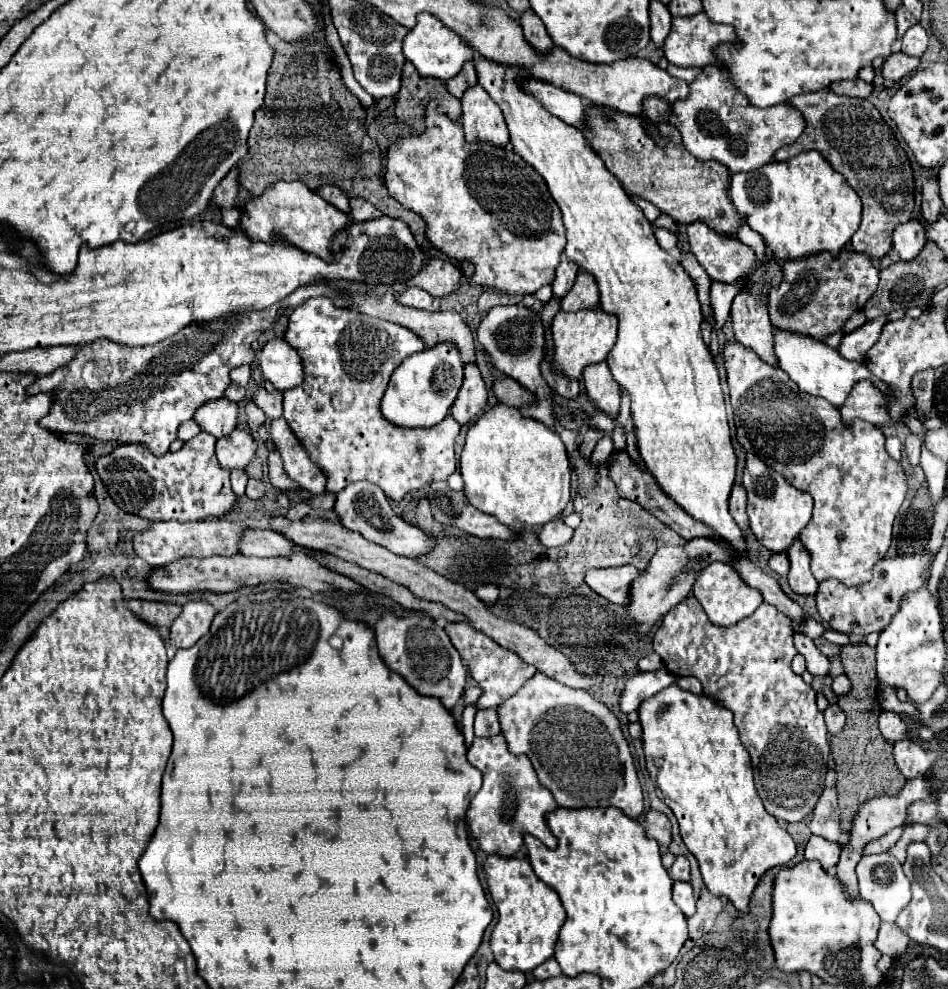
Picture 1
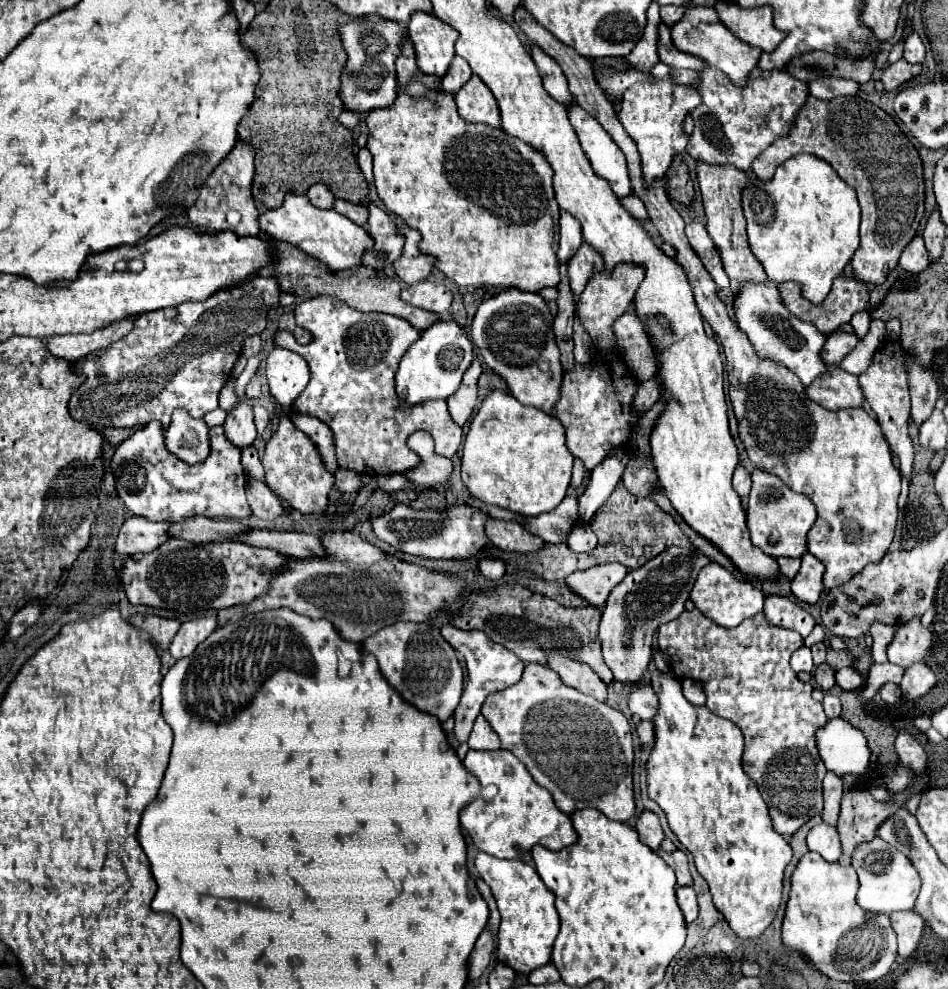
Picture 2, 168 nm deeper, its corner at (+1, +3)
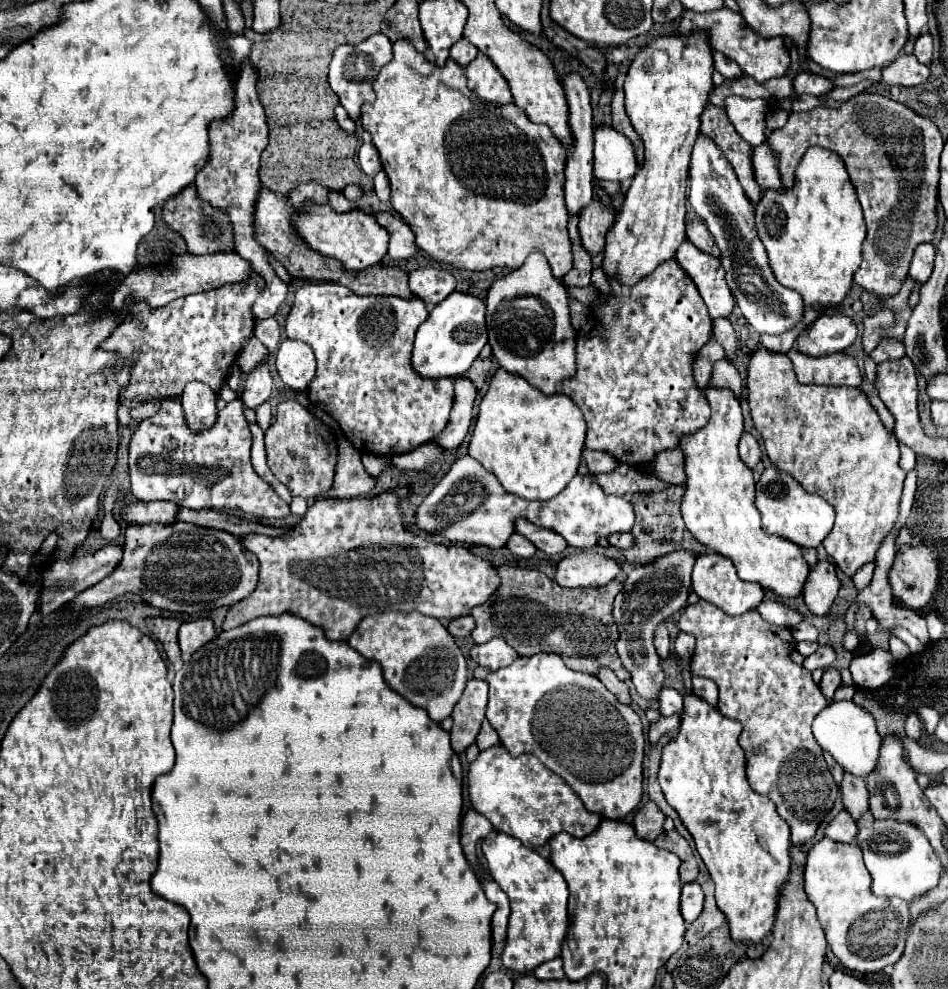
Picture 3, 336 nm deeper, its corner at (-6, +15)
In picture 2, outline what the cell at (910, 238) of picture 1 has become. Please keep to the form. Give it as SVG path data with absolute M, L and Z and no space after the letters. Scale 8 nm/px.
M918 235L916 241L912 241L912 245L908 245L908 249L904 249L904 255L900 255L900 267L904 267L904 271L910 273L922 273L930 263L928 251L924 247L922 237Z

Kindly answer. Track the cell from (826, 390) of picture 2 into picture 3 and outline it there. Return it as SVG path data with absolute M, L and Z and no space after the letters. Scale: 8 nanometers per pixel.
M791 349L787 353L793 361L797 379L801 383L815 383L815 385L861 385L861 371L857 361L845 353L831 353L823 357L809 357Z

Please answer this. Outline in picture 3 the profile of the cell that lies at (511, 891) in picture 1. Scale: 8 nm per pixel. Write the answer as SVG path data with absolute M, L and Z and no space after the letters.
M493 831L483 839L483 855L487 867L499 887L507 893L511 901L511 917L507 927L507 941L503 949L503 965L517 973L531 973L545 961L561 955L563 937L567 935L567 903L569 889L563 875L551 865L549 859L541 857L537 851L523 847L519 839Z

